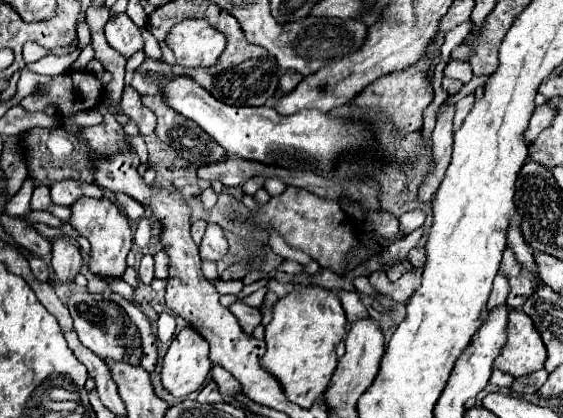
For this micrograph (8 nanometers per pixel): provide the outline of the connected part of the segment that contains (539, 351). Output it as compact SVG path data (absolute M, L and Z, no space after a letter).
M510 309L506 331L508 337L494 359L494 369L510 373L512 377L542 369L546 361L546 347L532 319L520 309Z

